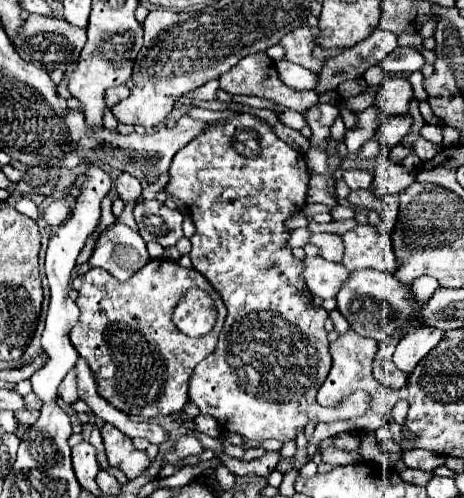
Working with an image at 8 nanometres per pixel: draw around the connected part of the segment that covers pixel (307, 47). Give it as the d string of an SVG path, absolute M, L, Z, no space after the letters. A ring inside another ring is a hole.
M306 26L302 28L294 28L290 34L286 34L280 44L286 48L286 60L300 64L312 72L320 72L324 60L316 60L312 56L312 48L316 44L314 36L310 34L310 30Z

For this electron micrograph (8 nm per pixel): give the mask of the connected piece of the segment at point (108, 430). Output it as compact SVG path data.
M104 424L100 428L102 442L104 442L104 452L110 462L110 466L120 468L128 480L138 478L140 474L146 472L146 468L152 464L146 452L140 452L132 446L132 440L122 434L118 428Z

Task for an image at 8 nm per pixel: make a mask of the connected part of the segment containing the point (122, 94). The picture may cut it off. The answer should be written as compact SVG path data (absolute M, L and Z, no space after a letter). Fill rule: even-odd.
M116 86L116 88L110 88L110 90L106 90L108 104L120 102L120 100L124 100L126 96L130 96L130 88L128 88L128 86Z

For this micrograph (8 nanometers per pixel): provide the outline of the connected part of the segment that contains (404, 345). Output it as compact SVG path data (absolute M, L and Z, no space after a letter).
M414 328L410 332L406 332L394 352L394 364L398 370L410 374L414 370L414 366L440 342L442 338L442 330L438 328Z

